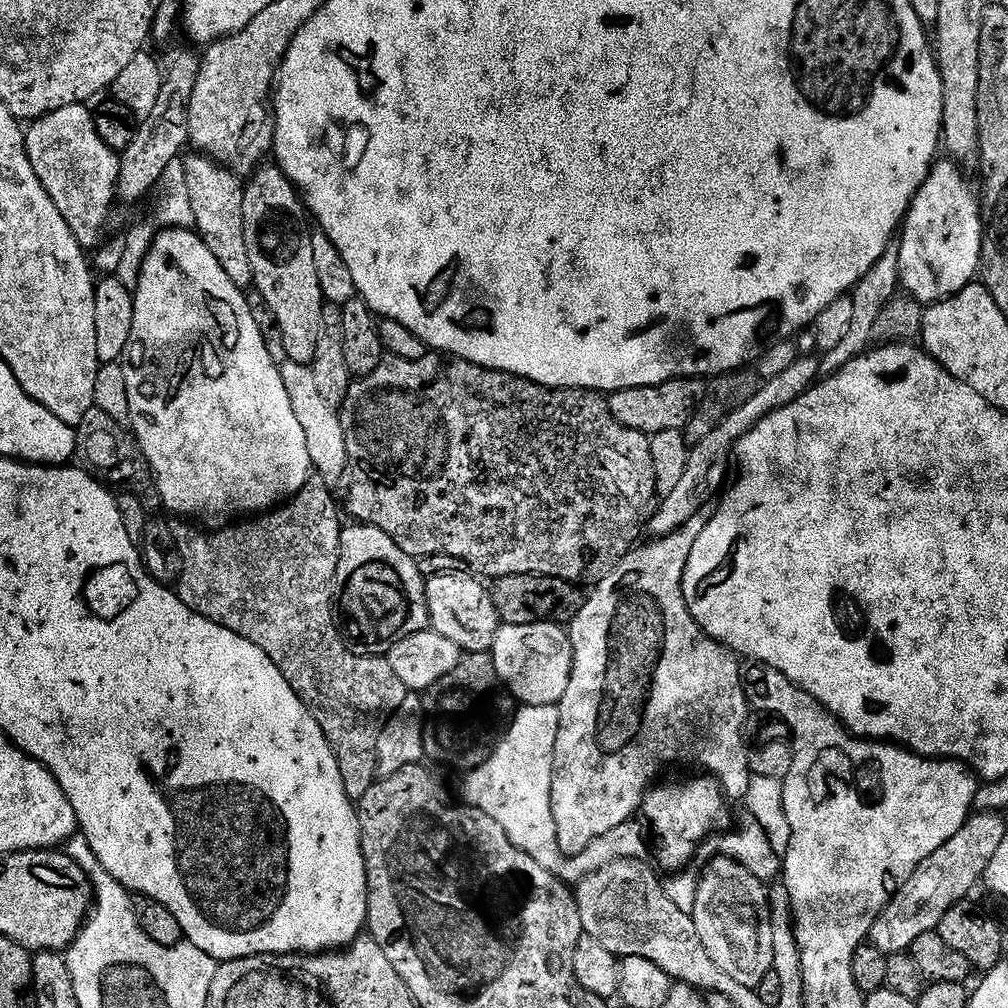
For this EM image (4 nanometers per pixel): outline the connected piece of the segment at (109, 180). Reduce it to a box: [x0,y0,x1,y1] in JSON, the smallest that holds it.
[24,105,118,250]

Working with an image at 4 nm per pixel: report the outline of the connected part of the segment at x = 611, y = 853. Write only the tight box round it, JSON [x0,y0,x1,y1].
[464,704,650,886]

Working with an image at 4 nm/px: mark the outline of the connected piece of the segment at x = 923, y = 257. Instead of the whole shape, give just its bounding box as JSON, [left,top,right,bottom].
[898,158,984,306]

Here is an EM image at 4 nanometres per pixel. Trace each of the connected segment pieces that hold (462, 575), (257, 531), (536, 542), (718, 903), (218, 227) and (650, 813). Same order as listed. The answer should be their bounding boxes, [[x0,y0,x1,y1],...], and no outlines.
[[426,570,502,653],[176,478,409,802],[338,354,657,582],[690,856,774,989],[183,155,254,290],[642,774,724,870]]

